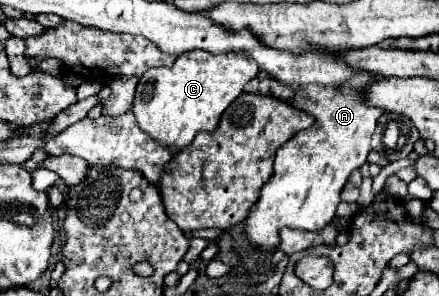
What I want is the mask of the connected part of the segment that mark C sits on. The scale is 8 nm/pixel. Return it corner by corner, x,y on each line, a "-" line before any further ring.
192,50
180,54
170,68
152,68
140,78
132,112
146,134
170,150
182,150
194,140
196,132
216,130
222,112
258,72
260,68
246,54
214,56
204,50

